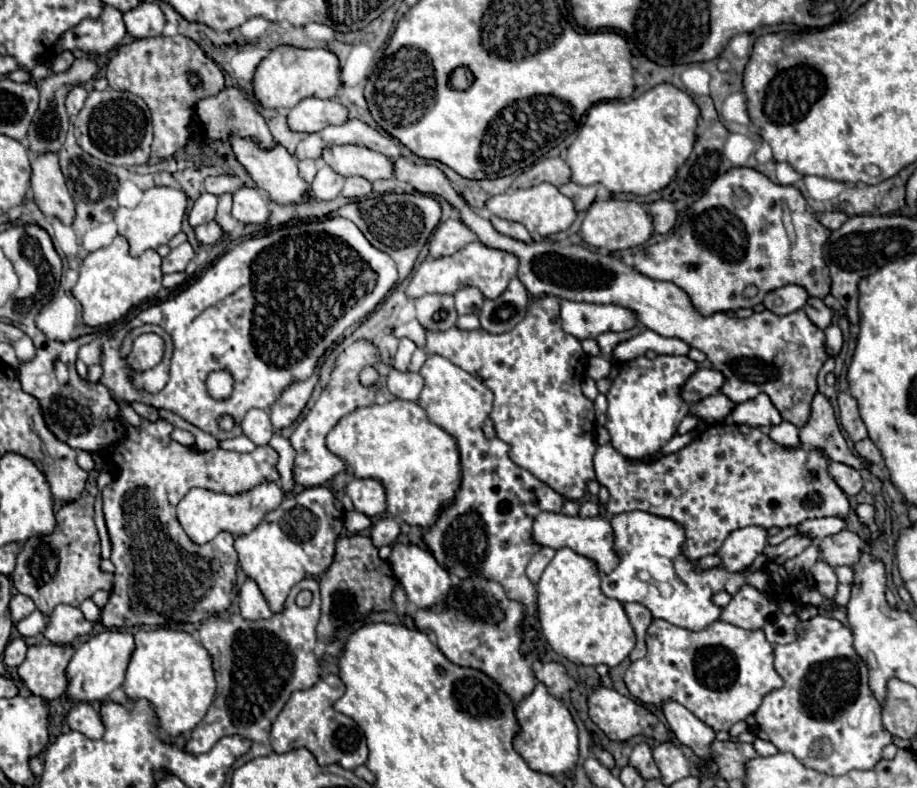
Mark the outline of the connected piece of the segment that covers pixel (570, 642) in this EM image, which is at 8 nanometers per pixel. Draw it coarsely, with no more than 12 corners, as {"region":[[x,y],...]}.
{"region":[[557,550],[539,592],[549,646],[577,666],[635,648],[591,560]]}

